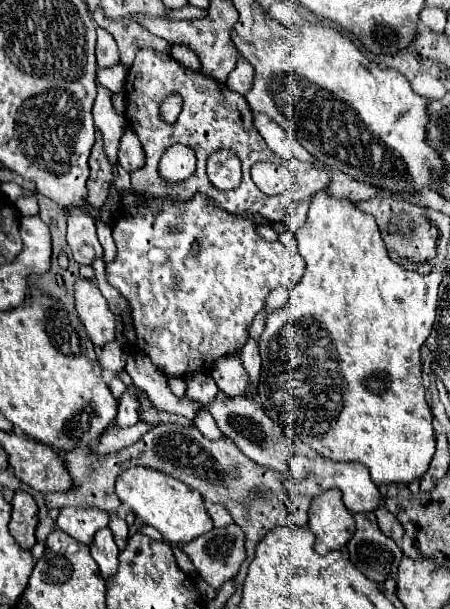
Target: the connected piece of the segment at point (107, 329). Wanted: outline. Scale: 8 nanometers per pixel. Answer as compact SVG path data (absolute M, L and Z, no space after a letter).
M79 278L75 284L75 308L79 320L83 322L91 342L95 346L105 346L117 340L115 316L107 306L107 300L99 292L97 284L87 278Z

